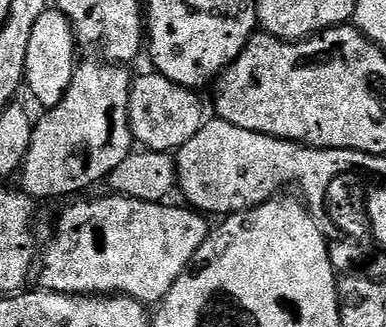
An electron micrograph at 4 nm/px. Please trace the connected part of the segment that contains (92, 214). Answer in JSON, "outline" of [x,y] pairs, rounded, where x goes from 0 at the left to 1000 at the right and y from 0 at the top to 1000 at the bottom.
{"outline":[[[272,590],[264,609],[218,609],[181,618],[189,624],[150,664],[148,709],[117,755],[117,783],[104,783],[104,875],[114,887],[176,902],[326,902],[378,933],[415,930],[547,703],[544,673],[523,648],[479,627],[435,633],[427,615],[383,621],[301,590]]]}

